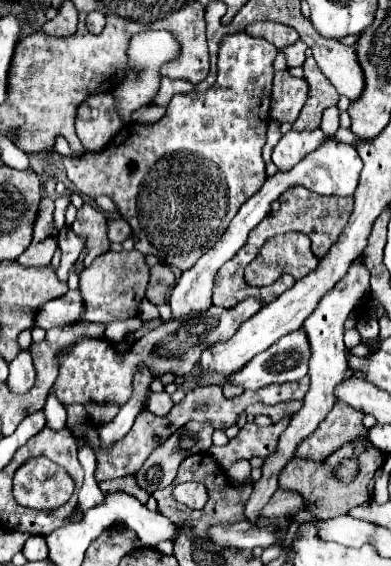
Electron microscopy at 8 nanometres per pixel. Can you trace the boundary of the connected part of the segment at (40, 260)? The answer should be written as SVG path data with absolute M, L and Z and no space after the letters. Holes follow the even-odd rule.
M30 244L26 252L18 258L22 266L36 266L46 268L50 264L50 248L38 248L38 244ZM34 246L34 248L32 248Z

